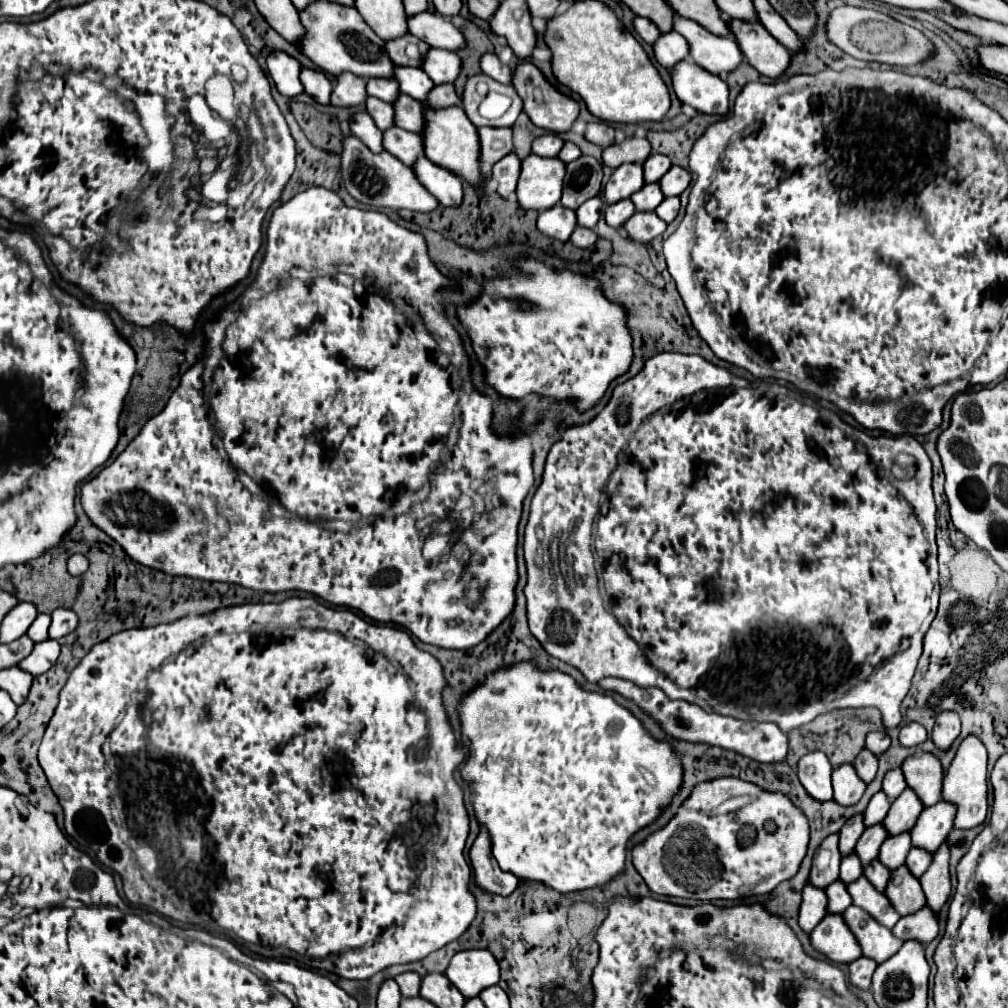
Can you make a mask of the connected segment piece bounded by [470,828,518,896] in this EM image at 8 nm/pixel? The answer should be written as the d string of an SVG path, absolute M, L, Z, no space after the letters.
M486 828L480 830L478 838L474 840L470 848L470 862L472 862L472 874L474 874L474 884L482 888L484 892L498 894L498 896L510 896L518 880L510 876L510 872L502 872L496 864L496 860L490 856L490 840L486 836Z

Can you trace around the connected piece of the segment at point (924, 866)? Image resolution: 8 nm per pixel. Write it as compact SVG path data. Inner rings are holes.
M912 848L906 856L906 866L916 878L920 878L928 870L930 862L932 862L930 852L922 852L922 848Z

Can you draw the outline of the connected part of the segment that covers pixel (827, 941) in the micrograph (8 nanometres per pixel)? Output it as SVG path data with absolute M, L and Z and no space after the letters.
M826 916L810 934L816 952L836 964L850 964L862 956L854 934L842 924L842 916Z

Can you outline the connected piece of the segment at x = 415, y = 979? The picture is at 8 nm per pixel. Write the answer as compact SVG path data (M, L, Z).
M416 972L398 974L394 980L398 982L402 996L418 996L418 992L420 992L420 980L422 978Z

